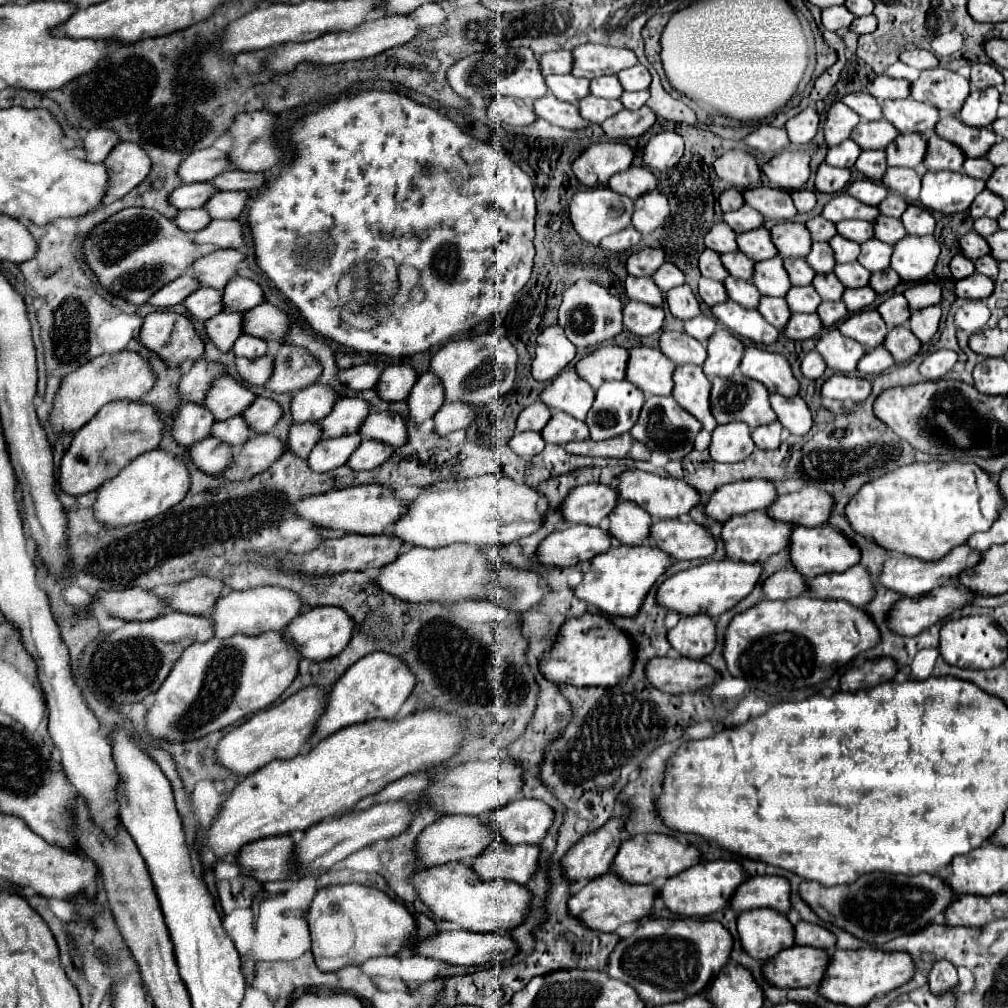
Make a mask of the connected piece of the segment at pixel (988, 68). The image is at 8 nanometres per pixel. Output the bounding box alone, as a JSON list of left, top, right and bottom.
[971,63,1003,89]

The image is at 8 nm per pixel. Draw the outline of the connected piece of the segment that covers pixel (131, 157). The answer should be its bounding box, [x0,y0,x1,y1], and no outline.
[103,143,151,203]

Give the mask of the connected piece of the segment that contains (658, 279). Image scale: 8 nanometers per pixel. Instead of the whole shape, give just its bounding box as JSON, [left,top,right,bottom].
[651,263,685,293]

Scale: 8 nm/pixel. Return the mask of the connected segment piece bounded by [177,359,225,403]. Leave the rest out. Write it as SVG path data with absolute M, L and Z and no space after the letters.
M205 359L195 361L191 371L179 379L179 385L177 385L179 399L191 401L191 403L201 403L207 389L209 389L209 383L213 381L213 377L219 377L223 373L225 371L219 363L211 363Z

